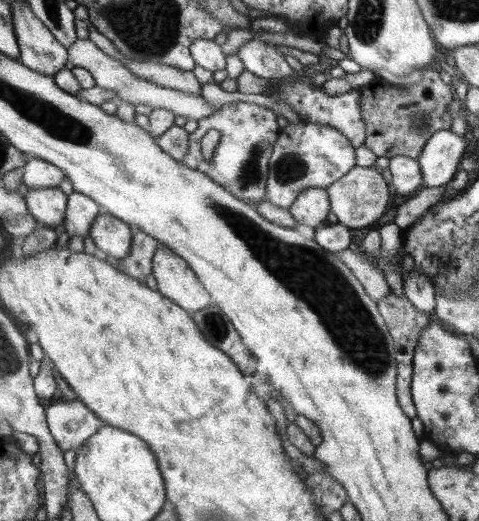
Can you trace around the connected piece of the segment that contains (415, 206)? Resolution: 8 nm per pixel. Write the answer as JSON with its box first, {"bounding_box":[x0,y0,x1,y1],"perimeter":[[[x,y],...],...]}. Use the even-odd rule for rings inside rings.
{"bounding_box":[393,185,447,231],"perimeter":[[[447,185],[436,188],[425,187],[421,192],[417,192],[405,204],[399,206],[393,223],[403,231],[411,228],[413,224],[417,224],[417,220],[421,216],[425,216],[431,210],[431,207],[443,200],[445,186]]]}

